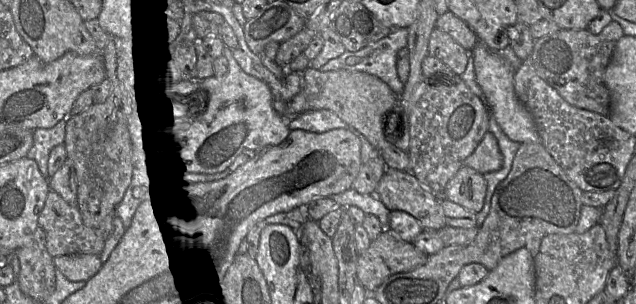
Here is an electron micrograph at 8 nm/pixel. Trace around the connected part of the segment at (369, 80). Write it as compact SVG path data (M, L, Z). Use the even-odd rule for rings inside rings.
M310 67L306 68L301 78L301 89L286 106L284 118L295 118L302 113L316 110L329 110L334 112L352 132L364 137L376 150L382 149L385 143L384 122L385 116L395 107L399 107L399 96L384 81L366 72L352 72L335 70L321 72Z

